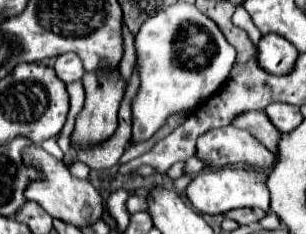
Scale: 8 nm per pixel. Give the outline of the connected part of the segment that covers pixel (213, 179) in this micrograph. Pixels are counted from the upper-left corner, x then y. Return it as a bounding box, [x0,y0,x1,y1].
[186,170,270,214]

